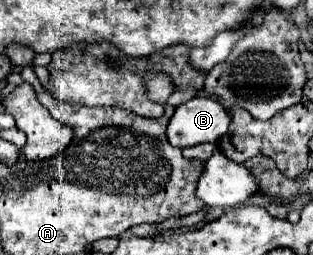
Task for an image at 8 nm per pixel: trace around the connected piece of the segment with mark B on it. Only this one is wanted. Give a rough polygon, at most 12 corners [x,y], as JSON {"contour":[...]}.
{"contour":[[195,96],[177,106],[167,138],[177,148],[217,142],[229,110]]}

